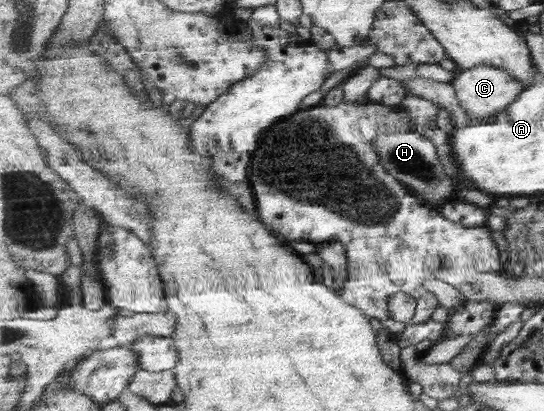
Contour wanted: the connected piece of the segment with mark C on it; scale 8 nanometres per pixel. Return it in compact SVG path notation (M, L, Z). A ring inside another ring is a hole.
M489 65L462 70L451 82L456 89L460 107L471 115L471 120L476 123L496 120L502 111L507 110L507 107L512 105L525 90L523 83L519 83L513 75L509 75L509 71Z

